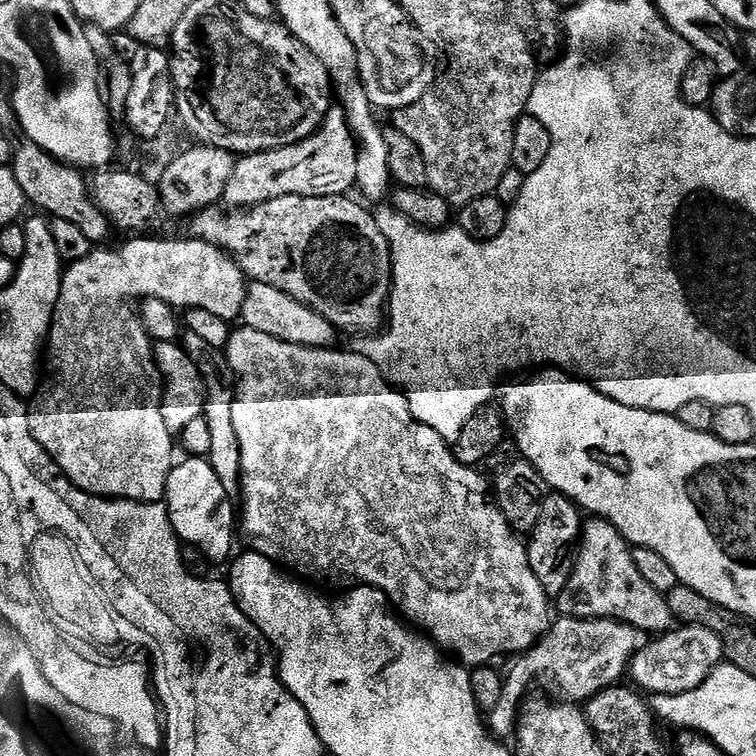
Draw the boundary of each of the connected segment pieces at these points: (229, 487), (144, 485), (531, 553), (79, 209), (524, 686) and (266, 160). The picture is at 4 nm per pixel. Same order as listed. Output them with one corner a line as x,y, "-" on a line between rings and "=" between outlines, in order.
185,331
182,336
184,352
194,362
198,374
202,374
202,382
206,390
204,417
210,425
210,454
206,458
211,464
214,474
218,474
218,482
226,489
226,494
236,498
240,496
240,471
242,470
242,450
238,446
238,433
234,430
234,402
236,401
236,376
228,365
227,355
221,349
210,346
198,334
=
132,238
129,244
124,244
121,248
104,248
108,246
96,246
93,247
90,254
86,254
86,258
82,258
78,262
67,265
60,277
60,293
58,294
58,302
56,303
56,309
52,315
52,325
48,331
48,338
46,341
46,355
42,360
42,379
39,381
35,396
31,397
30,403
32,404
28,408
28,416
26,416
26,422
30,426
30,434
36,439
42,447
47,450
49,456
52,457
54,463
56,463
57,469
62,473
63,479
71,481
75,487
81,491
86,492
92,496
107,496
114,500
137,500
138,502
146,502
147,504
155,504
165,499
168,490
168,476
172,473
174,467
174,459
172,460
172,444
174,448
174,433
170,430
166,430
166,422
162,422
162,406
160,405
162,399
162,388
158,383
158,376
156,371
156,365
154,363
154,341
151,336
148,335
148,331
144,329
144,324
140,321
139,315
131,308
128,303
131,300
135,302
143,302
148,297
153,296
159,300
164,300
167,304
171,304
173,308
177,310
187,310
189,308
201,308
206,310
210,314
214,314
218,318
227,320
229,322
239,321
244,311
244,293
246,291
246,277
240,268
236,265
235,259
229,256
228,253
224,252
221,248
216,248
212,244
208,244
205,240
193,240
191,238
183,238
184,240
136,240
140,238
=
549,491
548,497
542,502
538,526
527,533
526,547
530,568
534,570
534,578
542,582
542,590
546,590
550,598
560,597
574,574
576,555
580,552
580,534
584,531
585,523
579,504
560,492
=
29,139
17,143
10,165
12,173
16,175
18,186
22,186
22,194
33,209
47,214
49,217
66,218
68,222
74,222
74,226
82,229
82,234
94,242
104,242
110,229
110,221
104,211
92,201
89,181
79,167
66,164
64,161
54,158
46,150
42,150
35,142
=
557,617
535,647
523,653
517,659
520,661
506,672
502,698
486,716
492,735
508,738
504,736
517,731
518,717
529,695
527,692
543,672
552,672
552,684
561,701
587,702
604,688
623,681
620,679
629,671
633,657
647,647
649,639
649,635
640,628
608,617
=
333,106
320,128
305,140
274,150
241,155
234,166
234,174
230,174
230,182
226,182
223,203
233,208
253,208
255,204
283,196
342,196
351,193
356,188
359,153
360,149
348,124
347,114
343,107

